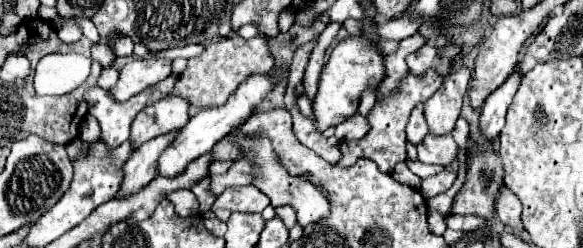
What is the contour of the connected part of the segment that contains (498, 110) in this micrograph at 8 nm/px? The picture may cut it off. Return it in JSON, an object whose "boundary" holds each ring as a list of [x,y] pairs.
{"boundary":[[[518,68],[506,78],[506,82],[490,94],[482,106],[482,116],[480,116],[480,130],[484,136],[490,140],[500,134],[500,130],[506,124],[506,108],[510,106],[510,100],[514,98],[514,92],[518,90],[518,84],[522,80],[522,74]]]}

